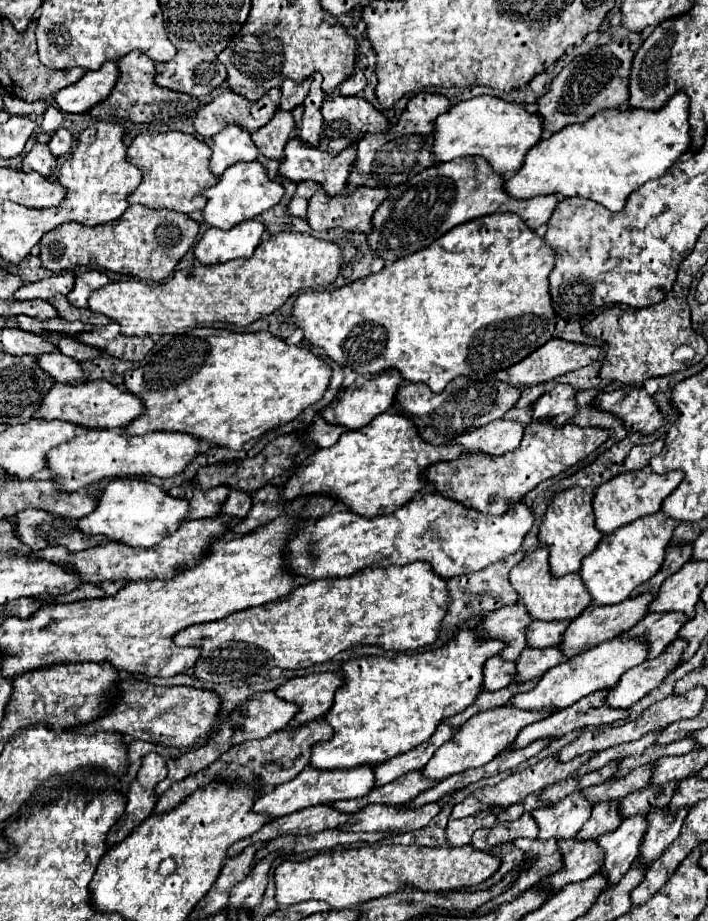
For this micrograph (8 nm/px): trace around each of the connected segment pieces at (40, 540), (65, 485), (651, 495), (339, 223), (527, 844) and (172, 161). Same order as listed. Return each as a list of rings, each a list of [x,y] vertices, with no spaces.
[[[24,509],[14,517],[14,531],[34,553],[48,545],[62,545],[68,551],[84,551],[100,543],[108,543],[102,535],[86,535],[78,527],[70,527],[68,519],[48,511]]]
[[[82,431],[74,439],[56,445],[46,455],[46,467],[52,471],[52,479],[58,491],[76,491],[88,487],[106,477],[174,477],[196,457],[198,439],[184,433],[148,433],[142,437],[128,437],[118,431]]]
[[[650,469],[626,471],[626,473],[616,475],[608,483],[604,483],[600,489],[596,489],[596,495],[594,495],[596,527],[608,535],[622,525],[628,525],[640,517],[650,515],[650,513],[656,513],[662,507],[662,501],[680,485],[682,479],[684,479],[684,471],[680,471],[680,469],[662,473],[662,475],[658,475]]]
[[[358,187],[352,195],[342,195],[332,199],[328,199],[324,191],[318,191],[308,201],[306,221],[310,229],[316,231],[340,227],[344,231],[368,233],[370,227],[368,219],[372,217],[372,211],[376,211],[384,195],[388,195],[386,189],[374,189],[374,187]]]
[[[514,839],[514,847],[526,851],[526,857],[536,855],[536,863],[532,867],[524,869],[520,877],[512,883],[512,887],[504,893],[504,899],[514,899],[520,895],[520,891],[526,891],[528,887],[536,885],[544,877],[552,875],[562,867],[562,853],[556,845],[556,839],[540,841],[540,839]]]
[[[180,131],[138,135],[126,151],[126,161],[142,171],[142,181],[138,189],[128,197],[128,203],[138,203],[150,209],[170,209],[184,215],[202,209],[204,197],[200,195],[200,191],[214,187],[214,183],[218,181],[208,169],[210,155],[212,149],[204,141],[198,141],[196,137]]]

